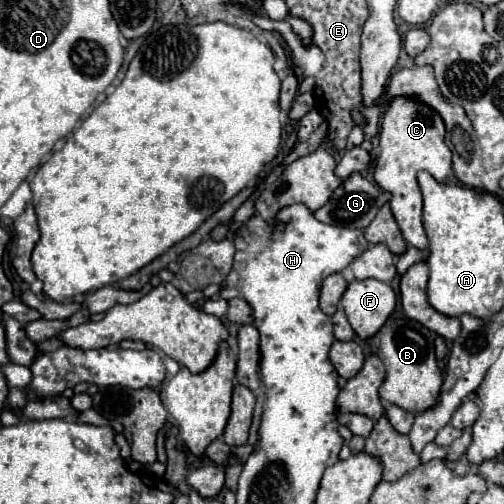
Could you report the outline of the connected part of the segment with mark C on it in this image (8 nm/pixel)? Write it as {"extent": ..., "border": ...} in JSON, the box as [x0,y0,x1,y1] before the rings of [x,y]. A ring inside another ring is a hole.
{"extent":[374,97,452,249],"border":[[[396,97],[382,117],[380,155],[376,159],[374,179],[384,191],[392,193],[390,207],[398,221],[402,237],[416,249],[428,249],[428,239],[422,227],[422,197],[416,175],[418,171],[426,169],[438,183],[444,183],[448,179],[448,173],[452,171],[452,151],[444,143],[444,135],[446,129],[442,117],[432,107],[422,105],[414,99]]]}

